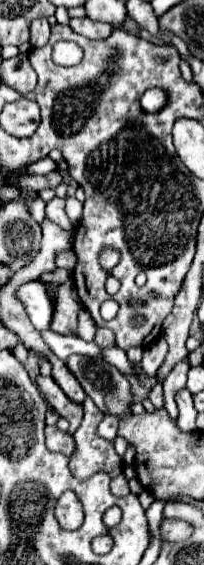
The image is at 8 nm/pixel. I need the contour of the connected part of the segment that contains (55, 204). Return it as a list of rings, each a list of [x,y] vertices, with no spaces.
[[[53,197],[47,207],[45,207],[45,217],[49,221],[53,221],[55,225],[59,227],[73,227],[67,213],[65,213],[65,199],[59,199],[59,197]]]

